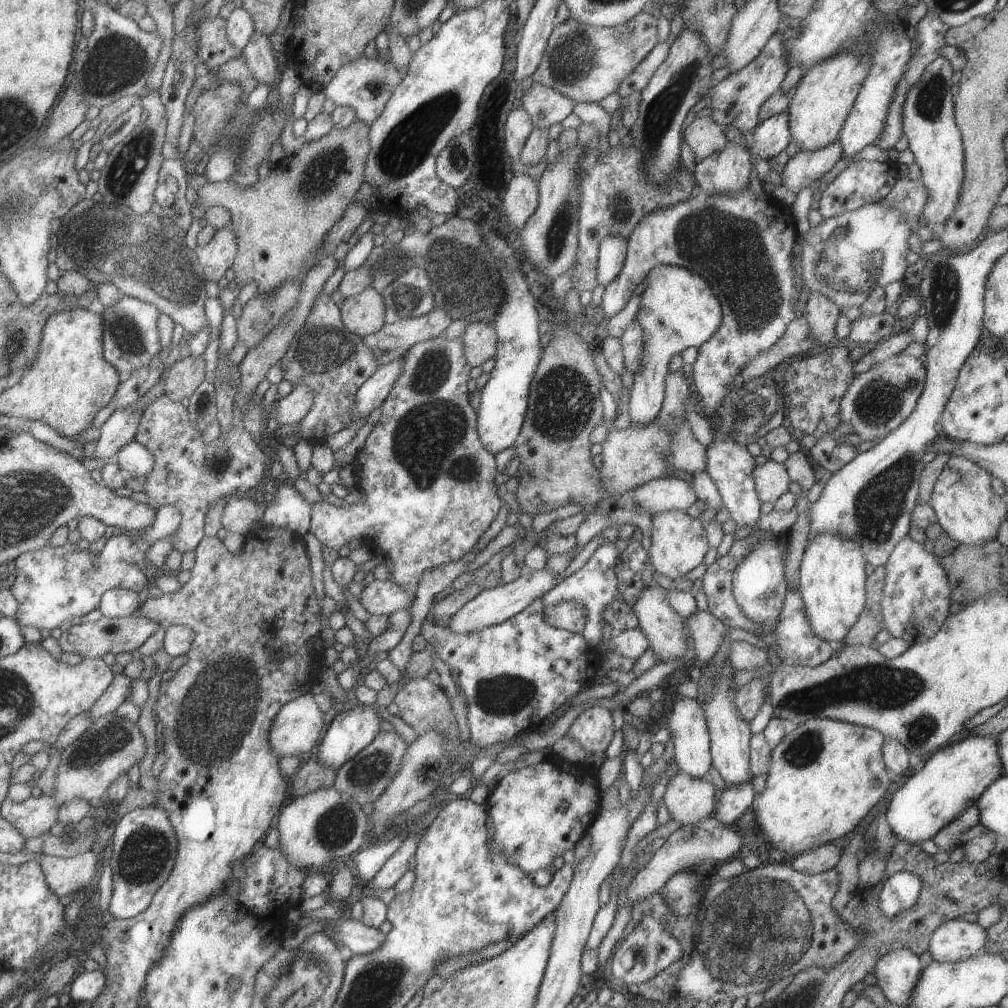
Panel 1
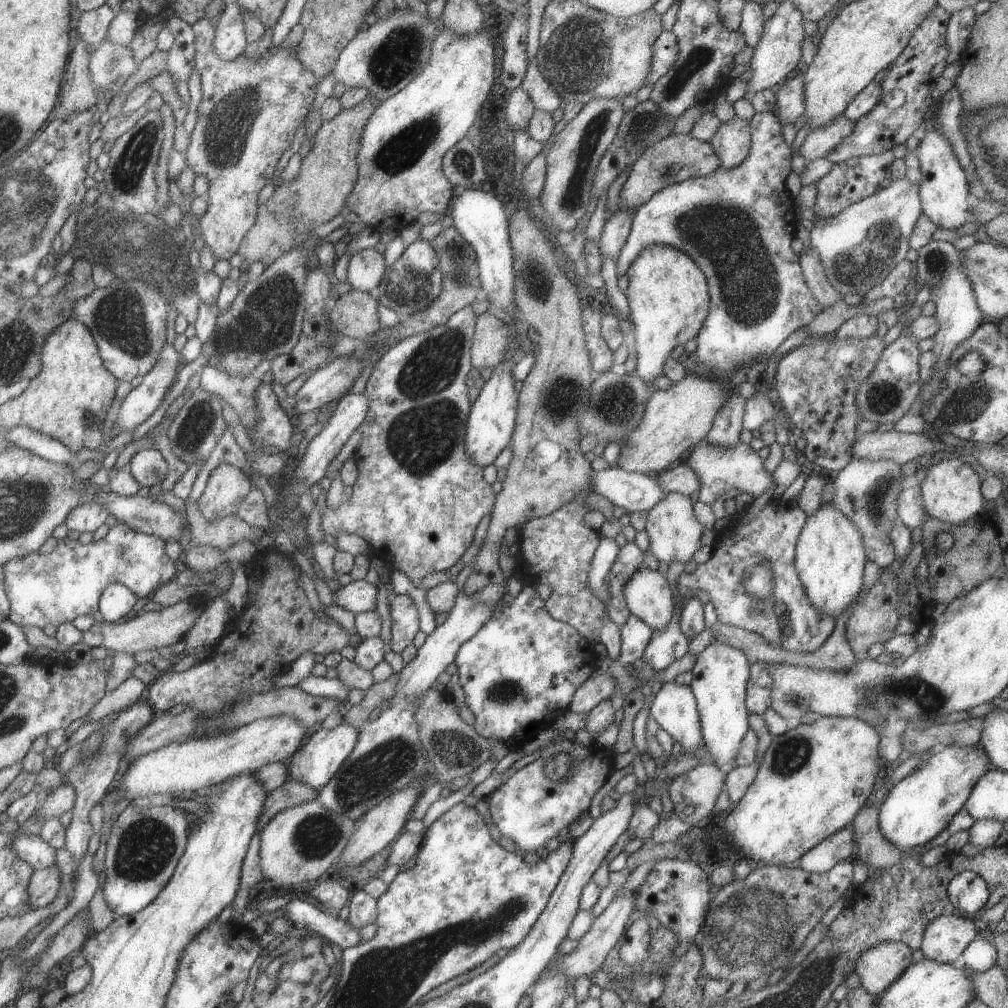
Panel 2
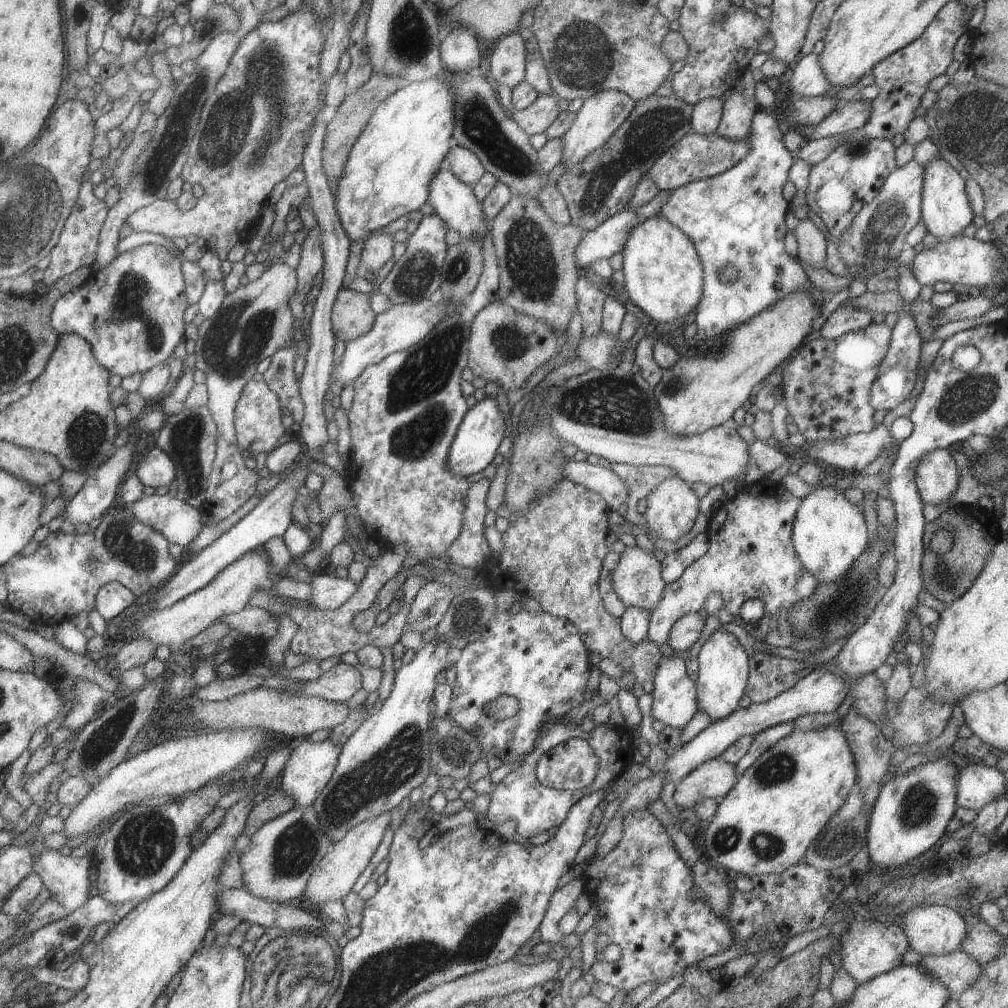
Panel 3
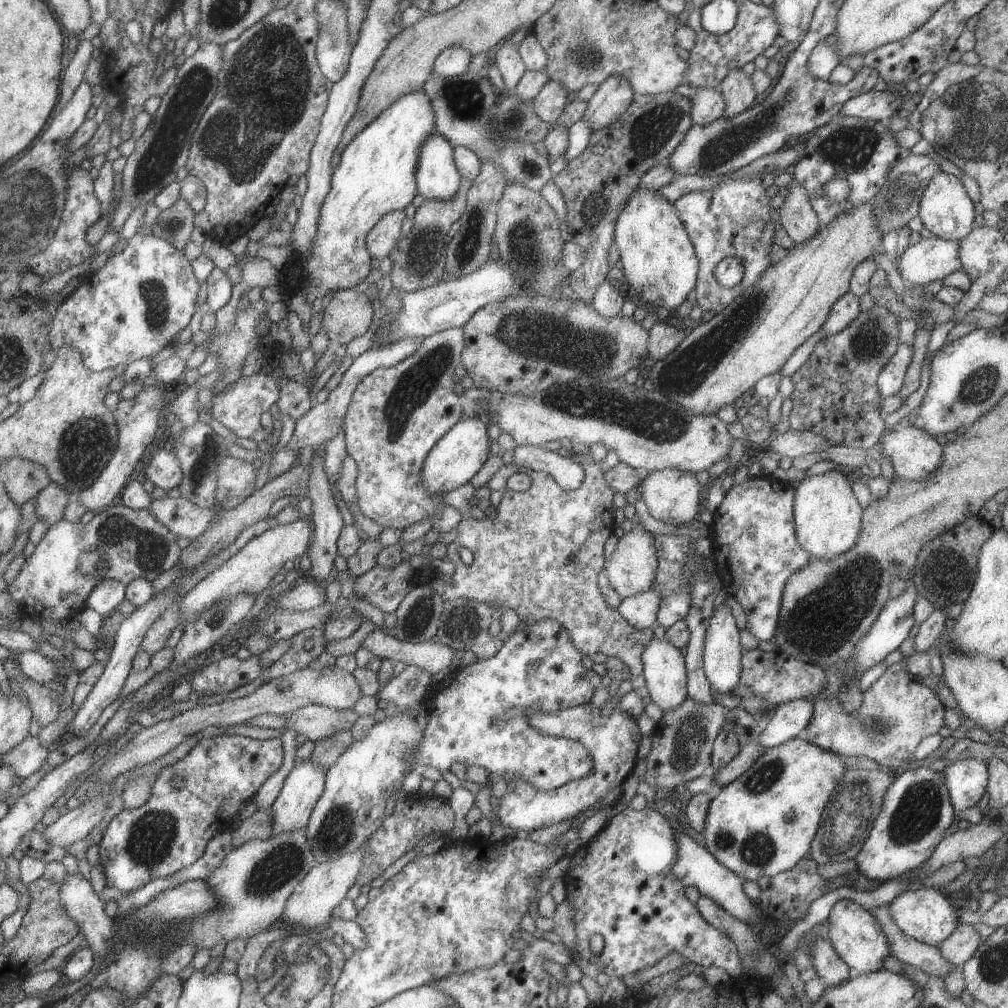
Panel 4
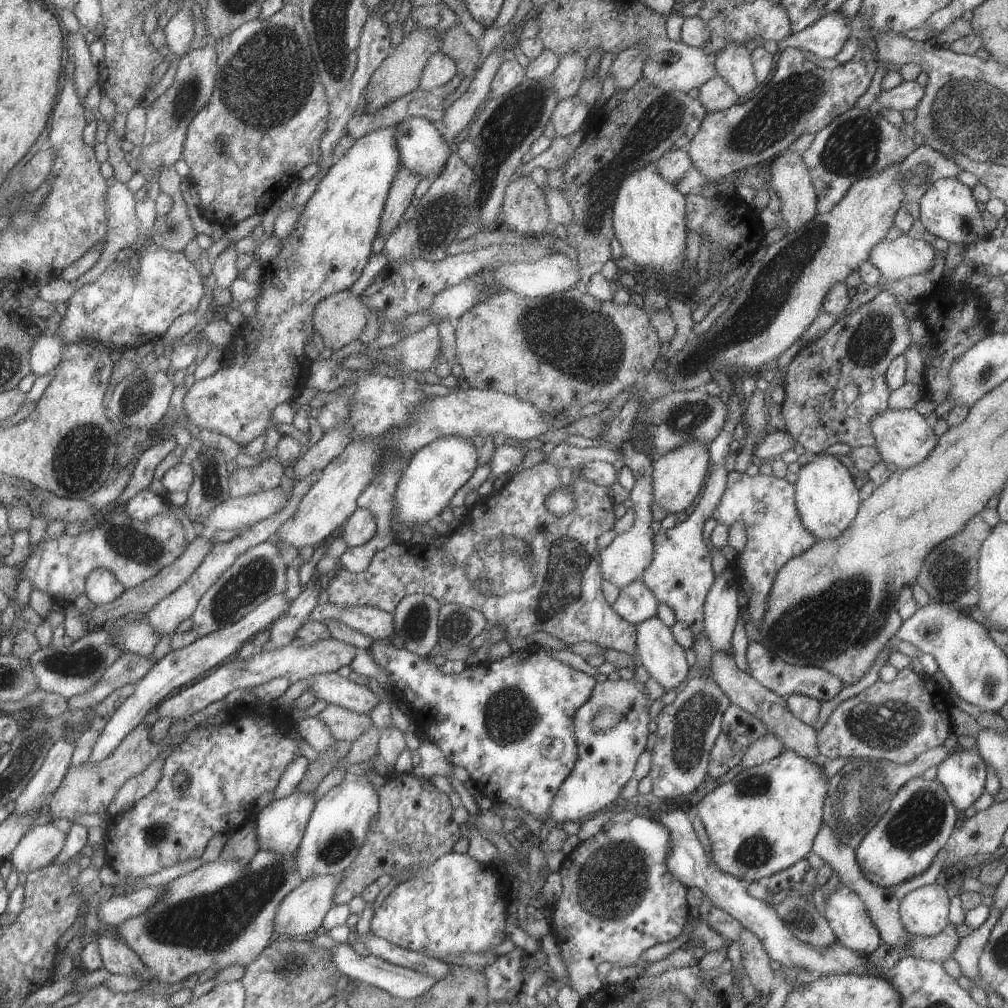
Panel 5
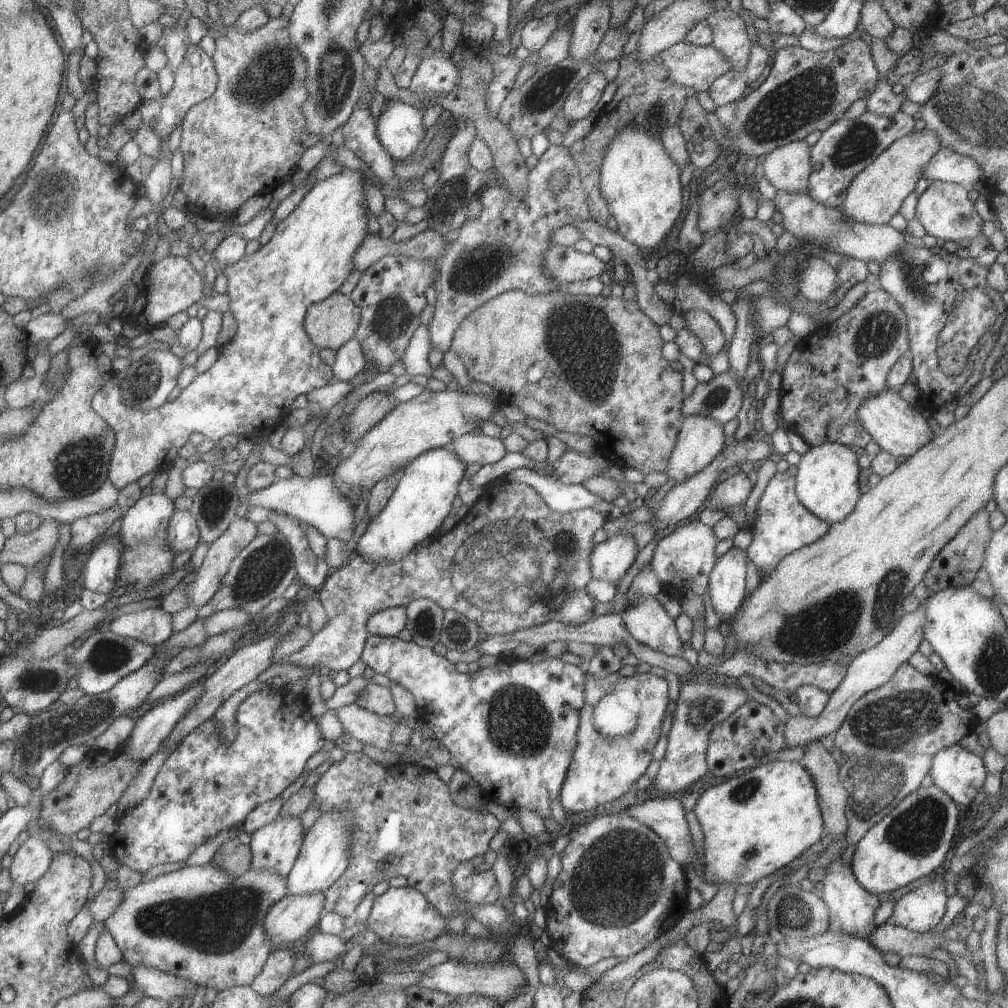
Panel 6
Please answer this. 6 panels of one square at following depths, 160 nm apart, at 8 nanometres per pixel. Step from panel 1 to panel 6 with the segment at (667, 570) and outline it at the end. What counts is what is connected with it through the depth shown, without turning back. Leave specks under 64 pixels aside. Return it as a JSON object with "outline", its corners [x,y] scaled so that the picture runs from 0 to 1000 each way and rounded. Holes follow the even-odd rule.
{"outline":[[[682,412],[676,418],[670,442],[659,466],[663,475],[673,479],[687,473],[709,454],[718,443],[717,438],[717,424],[708,415]]]}

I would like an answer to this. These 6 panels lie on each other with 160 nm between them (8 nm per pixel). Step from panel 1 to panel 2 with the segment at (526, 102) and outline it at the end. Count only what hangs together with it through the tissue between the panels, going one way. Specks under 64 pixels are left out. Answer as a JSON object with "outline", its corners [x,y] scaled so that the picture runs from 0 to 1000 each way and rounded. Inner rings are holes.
{"outline":[[[530,58],[524,61],[516,86],[526,95],[527,101],[533,110],[548,112],[555,105],[559,106],[561,102],[561,99],[558,99],[539,77]]]}

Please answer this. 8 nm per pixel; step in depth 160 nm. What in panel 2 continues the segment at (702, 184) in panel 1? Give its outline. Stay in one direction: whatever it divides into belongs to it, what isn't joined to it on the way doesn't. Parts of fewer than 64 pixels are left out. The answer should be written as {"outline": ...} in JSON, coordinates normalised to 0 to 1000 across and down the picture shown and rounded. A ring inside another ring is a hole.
{"outline":[[[727,114],[714,122],[702,140],[714,159],[713,168],[732,164],[743,153],[744,121]]]}

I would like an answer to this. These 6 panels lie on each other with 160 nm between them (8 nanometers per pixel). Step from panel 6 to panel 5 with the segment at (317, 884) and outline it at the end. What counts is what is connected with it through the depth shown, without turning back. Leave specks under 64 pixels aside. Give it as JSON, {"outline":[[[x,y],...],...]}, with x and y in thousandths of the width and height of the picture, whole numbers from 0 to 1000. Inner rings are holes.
{"outline":[[[344,769],[312,798],[296,842],[292,860],[299,874],[336,868],[350,855],[368,812],[375,803],[372,781],[363,770]]]}

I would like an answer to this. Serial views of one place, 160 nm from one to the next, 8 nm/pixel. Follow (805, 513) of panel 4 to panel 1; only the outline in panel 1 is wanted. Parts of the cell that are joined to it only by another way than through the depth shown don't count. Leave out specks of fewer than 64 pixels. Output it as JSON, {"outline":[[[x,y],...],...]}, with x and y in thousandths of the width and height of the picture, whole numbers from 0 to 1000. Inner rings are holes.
{"outline":[[[811,530],[805,534],[805,538],[800,538],[793,560],[793,591],[809,633],[818,635],[825,642],[835,639],[857,605],[858,560],[852,542],[846,536],[834,534],[832,530]]]}

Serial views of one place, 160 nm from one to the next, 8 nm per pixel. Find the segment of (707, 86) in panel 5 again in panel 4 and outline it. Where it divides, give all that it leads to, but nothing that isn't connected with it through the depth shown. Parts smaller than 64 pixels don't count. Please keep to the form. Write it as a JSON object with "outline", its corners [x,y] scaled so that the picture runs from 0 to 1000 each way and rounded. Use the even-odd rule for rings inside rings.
{"outline":[[[712,87],[691,88],[685,99],[687,123],[697,125],[718,115],[718,105],[718,97]]]}

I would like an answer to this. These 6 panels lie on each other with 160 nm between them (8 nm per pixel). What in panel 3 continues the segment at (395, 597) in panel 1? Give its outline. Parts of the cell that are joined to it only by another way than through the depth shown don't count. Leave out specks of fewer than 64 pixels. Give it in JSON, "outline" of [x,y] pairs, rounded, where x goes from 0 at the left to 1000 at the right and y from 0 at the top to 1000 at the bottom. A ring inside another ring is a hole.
{"outline":[[[324,569],[312,571],[306,580],[308,599],[319,606],[329,606],[338,601],[355,584],[355,579],[349,575]]]}

